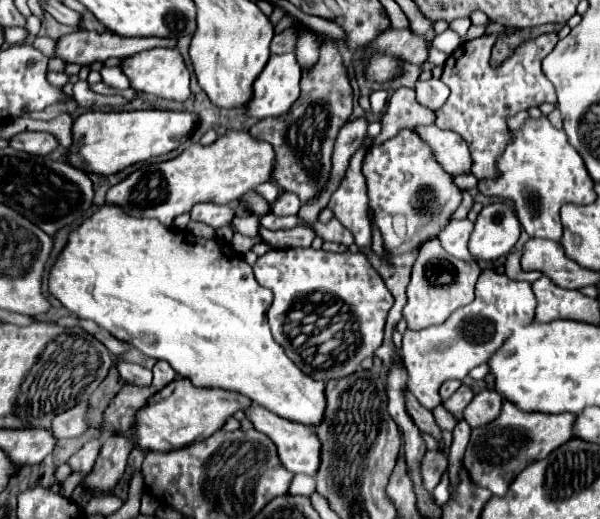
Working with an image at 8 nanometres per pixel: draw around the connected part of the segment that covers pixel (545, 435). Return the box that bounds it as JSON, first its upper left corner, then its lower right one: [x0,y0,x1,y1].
[464,400,576,496]

